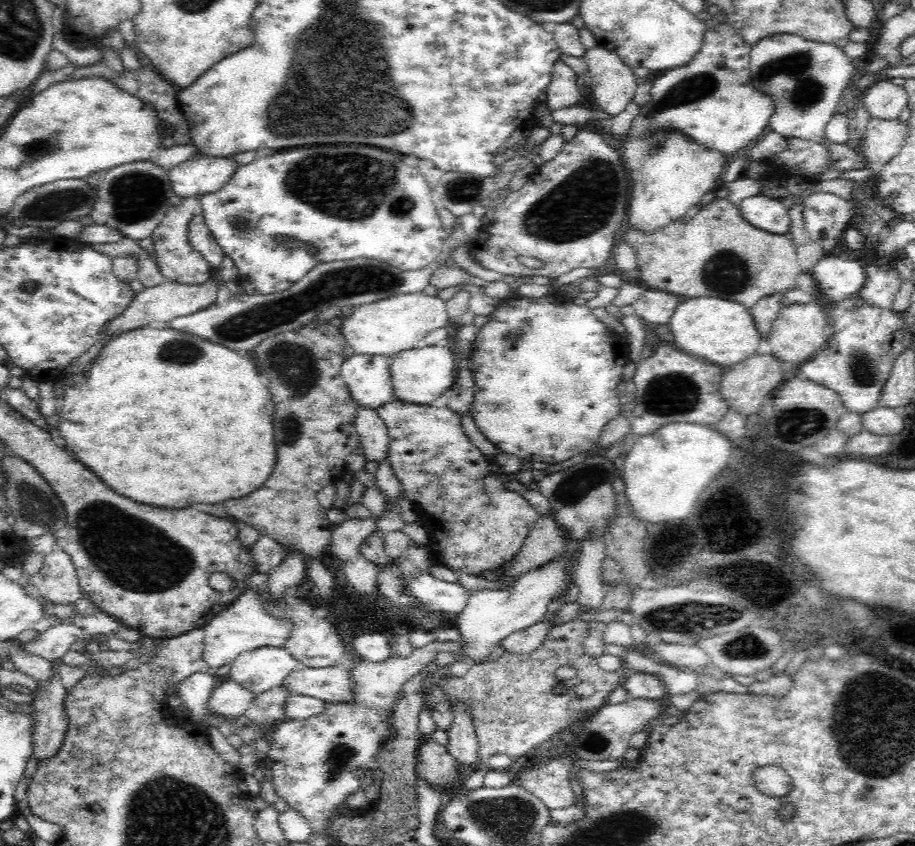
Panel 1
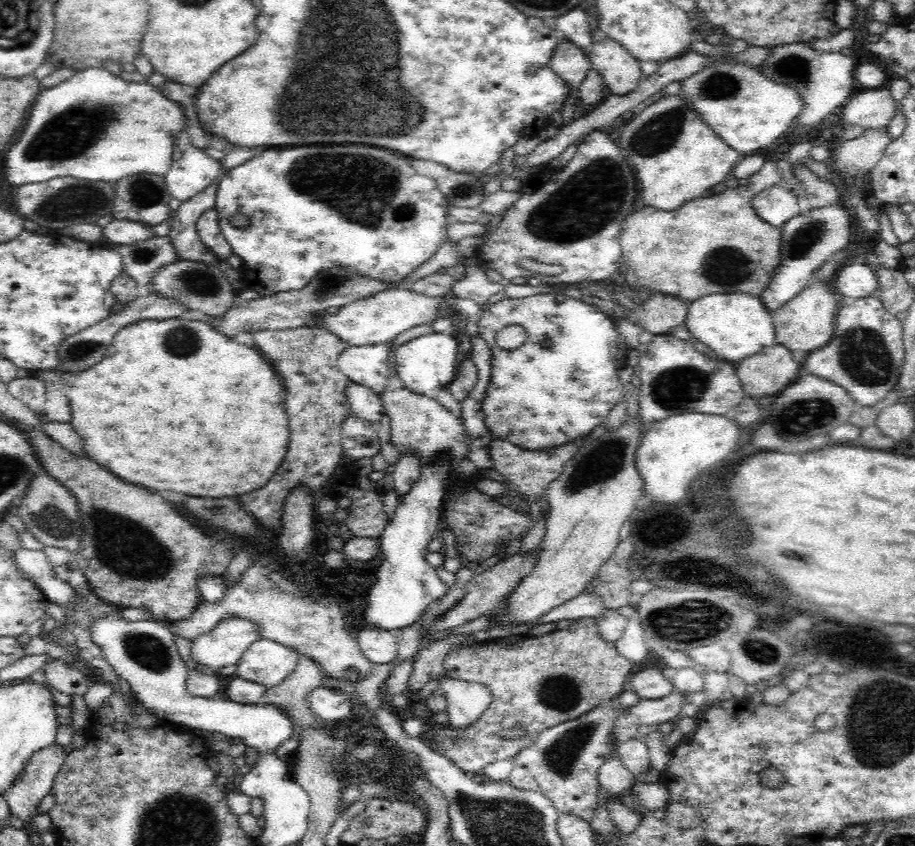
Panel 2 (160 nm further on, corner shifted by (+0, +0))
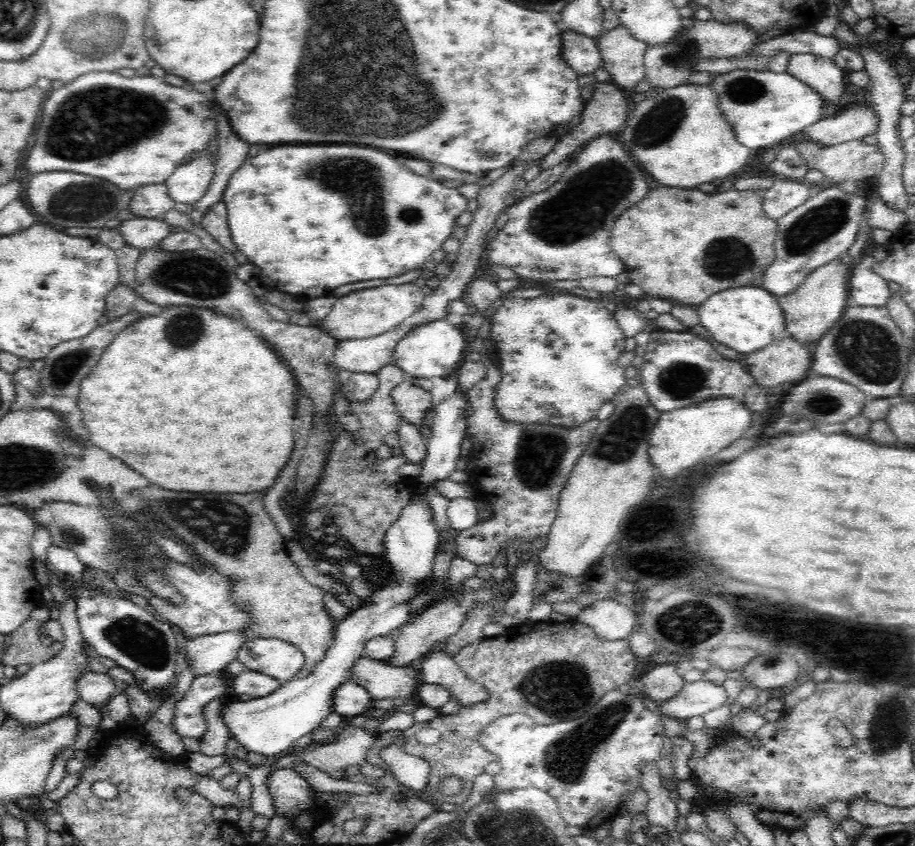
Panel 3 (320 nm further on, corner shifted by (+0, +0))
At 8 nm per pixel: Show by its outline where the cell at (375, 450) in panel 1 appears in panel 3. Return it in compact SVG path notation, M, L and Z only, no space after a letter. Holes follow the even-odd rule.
M340 369L338 374L340 389L348 402L370 400L379 387L377 373L363 373Z

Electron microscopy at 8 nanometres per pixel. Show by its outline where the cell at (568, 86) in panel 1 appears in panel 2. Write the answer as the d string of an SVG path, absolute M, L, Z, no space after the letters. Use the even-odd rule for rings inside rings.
M566 39L558 42L549 65L556 74L566 81L568 97L586 78L586 74L591 68L586 52Z

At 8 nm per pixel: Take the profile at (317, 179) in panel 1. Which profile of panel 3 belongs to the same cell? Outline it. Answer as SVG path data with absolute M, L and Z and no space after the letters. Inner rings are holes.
M300 144L300 146L278 146L266 152L259 152L257 156L248 158L243 166L235 171L230 178L223 196L228 209L228 225L232 241L238 251L246 255L249 262L260 269L259 279L267 291L280 291L290 295L305 295L312 299L322 297L328 292L361 280L374 278L394 278L408 270L420 268L432 254L440 250L445 240L450 239L452 231L457 226L456 220L466 210L466 198L454 188L442 186L437 178L432 178L427 172L414 174L406 166L398 164L392 156L376 150L376 148L360 148L360 146L346 146L346 144Z

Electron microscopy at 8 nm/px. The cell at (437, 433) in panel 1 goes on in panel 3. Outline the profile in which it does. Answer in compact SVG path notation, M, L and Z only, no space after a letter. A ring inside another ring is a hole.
M401 380L391 391L394 405L399 414L399 420L408 421L417 427L426 423L430 425L435 406L432 405L430 391L409 381Z

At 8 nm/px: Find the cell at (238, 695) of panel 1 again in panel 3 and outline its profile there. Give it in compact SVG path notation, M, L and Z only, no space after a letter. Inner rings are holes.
M245 669L233 680L233 692L241 701L264 698L280 688L278 679L262 672Z

